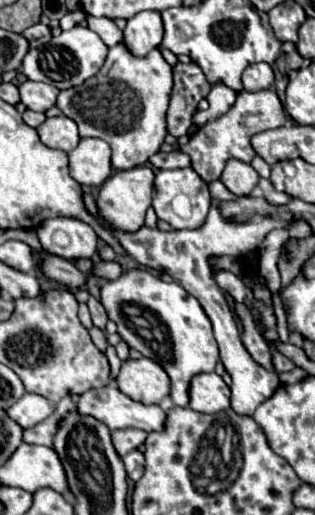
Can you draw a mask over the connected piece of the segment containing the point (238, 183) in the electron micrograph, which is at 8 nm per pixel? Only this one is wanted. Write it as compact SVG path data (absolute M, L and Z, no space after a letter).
M229 159L227 165L225 165L225 171L221 175L221 183L237 197L243 197L243 195L249 195L257 183L259 183L259 175L257 171L243 163L243 161L237 161L237 159Z

